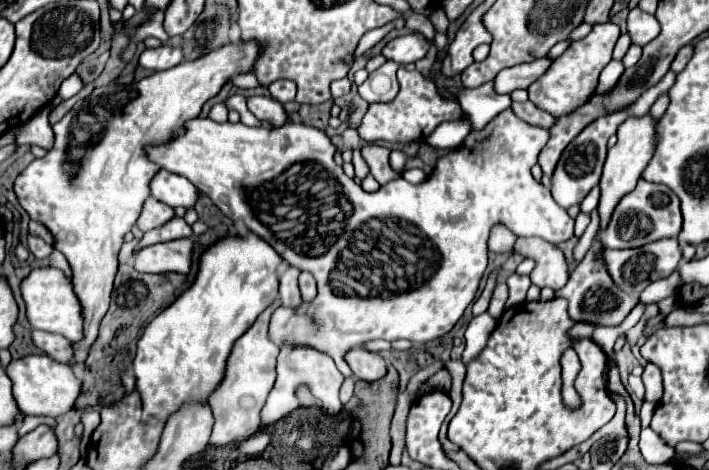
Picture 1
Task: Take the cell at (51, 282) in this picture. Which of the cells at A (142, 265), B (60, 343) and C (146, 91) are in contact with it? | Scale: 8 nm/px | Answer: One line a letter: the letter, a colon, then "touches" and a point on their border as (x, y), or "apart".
A: apart
B: touches (54, 333)
C: touches (82, 310)

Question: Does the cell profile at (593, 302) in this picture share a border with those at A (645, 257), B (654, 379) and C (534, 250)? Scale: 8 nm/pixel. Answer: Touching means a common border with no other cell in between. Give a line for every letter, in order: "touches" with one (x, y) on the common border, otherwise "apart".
A: touches (610, 276)
B: apart
C: touches (566, 282)

